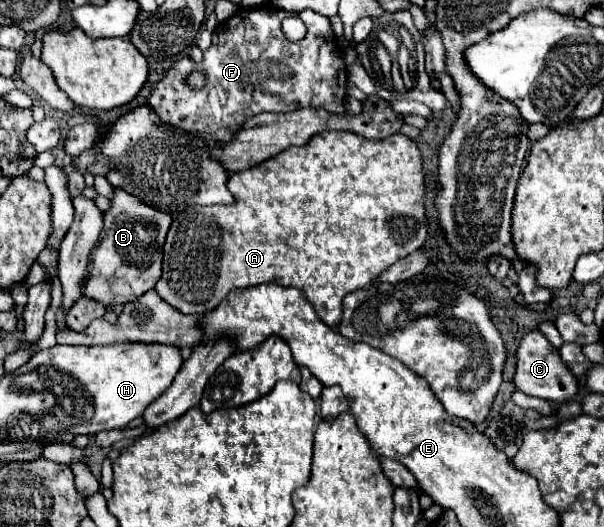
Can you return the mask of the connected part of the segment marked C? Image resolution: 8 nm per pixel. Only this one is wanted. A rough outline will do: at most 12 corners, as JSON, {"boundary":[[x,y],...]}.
{"boundary":[[533,330],[517,348],[515,390],[567,402],[577,380]]}

